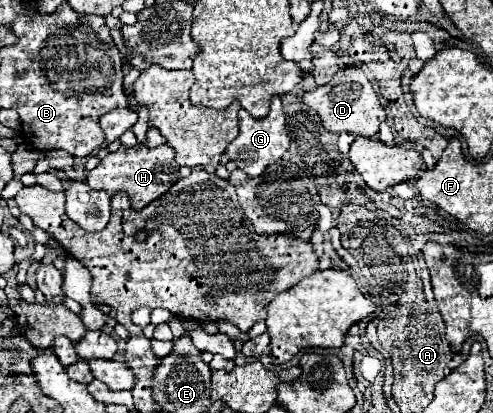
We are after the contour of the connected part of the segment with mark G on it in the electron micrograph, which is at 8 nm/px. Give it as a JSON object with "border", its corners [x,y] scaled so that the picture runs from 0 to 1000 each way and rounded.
{"border":[[[564,230],[552,235],[548,274],[535,288],[515,288],[499,264],[483,269],[483,288],[487,288],[487,322],[475,337],[475,346],[458,361],[458,370],[462,370],[462,380],[471,390],[479,390],[479,400],[499,424],[519,429],[548,395],[564,390],[576,375],[576,366],[584,361],[584,351],[588,351],[588,332],[584,332],[584,317],[580,317],[580,278],[576,278],[576,264],[572,264],[572,240]]]}

